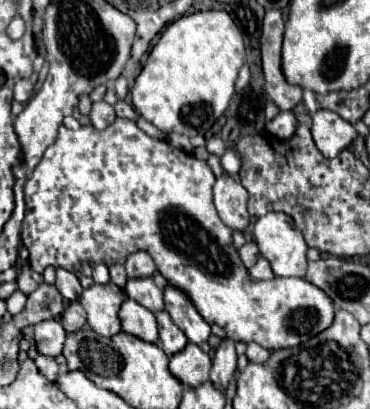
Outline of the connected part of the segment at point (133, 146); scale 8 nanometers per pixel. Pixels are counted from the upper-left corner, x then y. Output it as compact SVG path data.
M115 119L107 129L99 131L95 129L93 125L85 125L85 127L79 127L77 131L73 129L67 129L67 127L59 127L59 135L57 135L57 141L47 147L47 151L43 153L39 165L35 167L35 171L29 175L27 183L25 183L25 205L27 205L27 211L25 211L25 219L23 219L23 231L21 231L21 239L25 243L25 247L29 249L29 265L33 271L37 273L43 273L45 267L55 267L55 269L67 269L67 271L81 271L83 263L87 261L91 267L103 263L103 265L123 265L125 259L135 253L135 251L141 251L145 249L159 273L177 289L181 289L189 299L191 303L195 305L195 309L201 313L201 317L209 323L209 325L219 325L227 331L229 339L233 339L235 343L237 341L243 341L243 343L259 343L261 347L269 349L269 351L275 351L275 349L287 349L287 347L295 347L303 341L309 341L311 337L319 335L321 331L325 331L331 323L333 323L333 317L335 317L335 307L333 307L333 301L329 301L327 293L321 291L319 287L315 287L313 283L309 283L307 279L297 279L297 277L275 277L271 281L253 281L249 277L249 271L247 267L241 263L239 259L239 253L233 245L233 231L219 219L217 211L215 211L215 205L213 205L213 183L215 183L215 175L213 171L209 169L209 165L201 159L197 159L195 155L191 153L185 153L181 149L175 149L171 147L167 141L161 141L161 139L153 139L149 137L147 133L143 133L135 121L131 119Z

